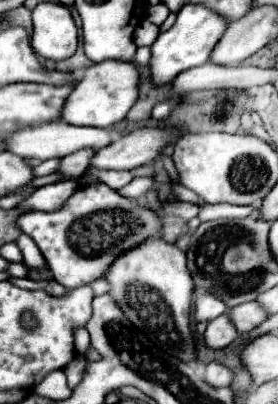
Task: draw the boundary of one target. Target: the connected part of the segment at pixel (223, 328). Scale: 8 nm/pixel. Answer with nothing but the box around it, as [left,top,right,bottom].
[204,314,238,350]

